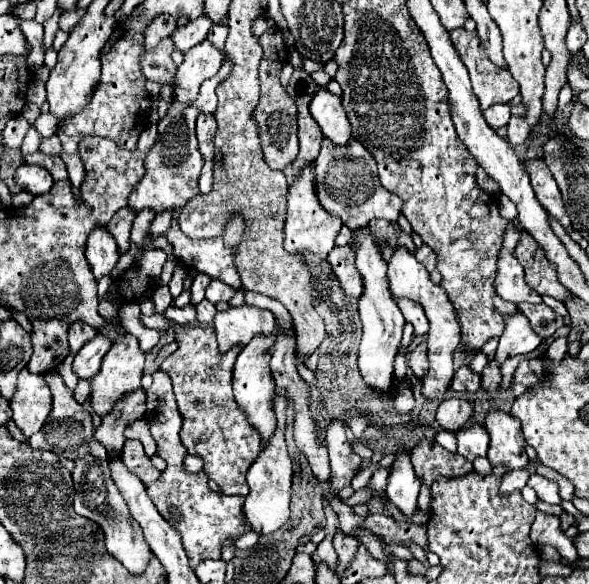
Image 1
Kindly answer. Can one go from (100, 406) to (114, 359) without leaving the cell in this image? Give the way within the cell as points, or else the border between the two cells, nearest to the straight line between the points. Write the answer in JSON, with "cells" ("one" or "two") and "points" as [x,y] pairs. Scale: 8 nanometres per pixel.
{"cells":"one","points":[[110,383]]}

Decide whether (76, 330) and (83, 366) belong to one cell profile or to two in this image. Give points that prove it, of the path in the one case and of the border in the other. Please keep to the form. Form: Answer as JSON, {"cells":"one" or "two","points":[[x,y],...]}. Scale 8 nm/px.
{"cells":"two","points":[[74,355],[98,335]]}

